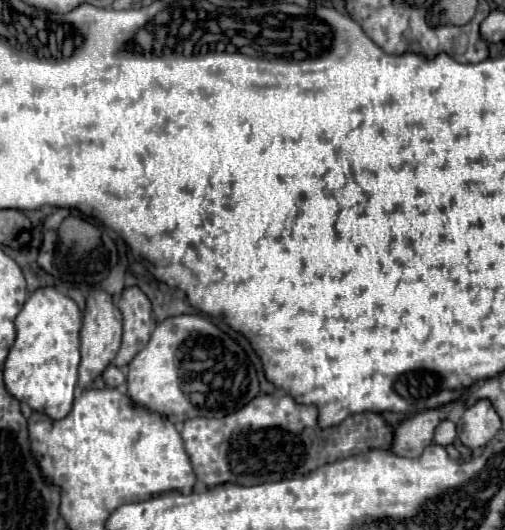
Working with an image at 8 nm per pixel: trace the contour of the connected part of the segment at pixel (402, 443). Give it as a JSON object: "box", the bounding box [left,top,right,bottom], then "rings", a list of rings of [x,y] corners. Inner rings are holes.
{"box":[393,403,453,457],"rings":[[[453,403],[441,409],[429,409],[429,411],[417,413],[407,421],[403,421],[395,429],[393,451],[401,457],[419,457],[421,451],[433,443],[433,431],[443,419],[447,419],[451,407]]]}

